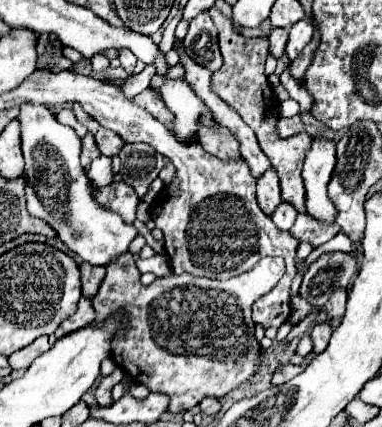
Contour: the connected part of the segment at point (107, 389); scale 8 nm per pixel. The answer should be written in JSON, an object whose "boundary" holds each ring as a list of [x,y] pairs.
{"boundary":[[[115,369],[109,377],[102,378],[101,381],[99,381],[99,385],[95,392],[95,397],[99,405],[103,407],[111,405],[111,389],[115,387],[115,383],[121,381],[121,377],[123,377],[123,373]]]}

